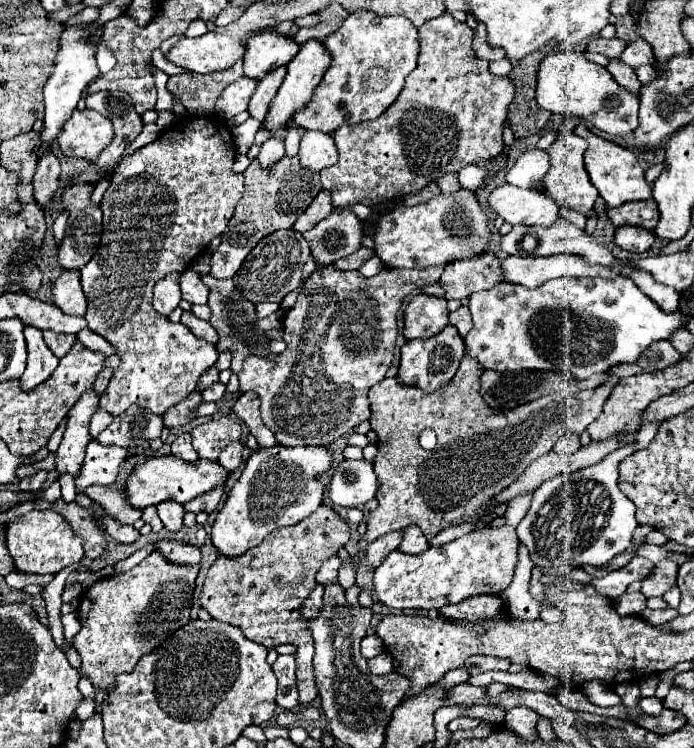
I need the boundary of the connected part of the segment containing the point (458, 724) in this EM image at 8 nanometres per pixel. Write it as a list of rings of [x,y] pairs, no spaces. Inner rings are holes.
[[[459,717],[454,719],[454,721],[448,725],[448,729],[450,729],[450,731],[469,730],[478,727],[480,723],[482,723],[480,719]]]

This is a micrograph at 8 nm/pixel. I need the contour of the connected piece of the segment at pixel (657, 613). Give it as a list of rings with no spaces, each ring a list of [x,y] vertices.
[[[645,608],[643,611],[640,612],[640,617],[642,619],[646,619],[649,623],[654,625],[664,624],[674,617],[678,616],[677,609],[657,609],[653,610],[650,608]]]

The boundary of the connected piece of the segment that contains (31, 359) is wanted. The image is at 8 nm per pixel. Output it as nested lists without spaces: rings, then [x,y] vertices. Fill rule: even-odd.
[[[26,327],[24,337],[28,343],[28,365],[20,377],[20,389],[32,391],[52,375],[52,371],[58,367],[58,357],[44,343],[40,329]]]

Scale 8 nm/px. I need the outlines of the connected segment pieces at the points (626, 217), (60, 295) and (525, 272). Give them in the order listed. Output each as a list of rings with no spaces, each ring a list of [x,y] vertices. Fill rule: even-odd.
[[[648,199],[648,201],[632,201],[632,203],[622,203],[620,207],[614,207],[614,209],[608,209],[606,211],[608,219],[620,227],[620,225],[640,225],[640,227],[646,227],[652,231],[652,227],[656,227],[656,219],[660,217],[658,211],[656,211],[656,201],[654,199]],[[642,211],[652,211],[652,217],[646,219],[642,215]]]
[[[64,271],[56,279],[52,287],[52,295],[54,295],[54,305],[60,307],[66,315],[86,313],[86,297],[82,293],[78,271]]]
[[[552,255],[552,257],[506,257],[502,261],[504,269],[504,279],[510,283],[520,283],[524,287],[538,287],[548,279],[554,277],[602,277],[602,279],[614,279],[620,273],[616,273],[612,267],[602,267],[602,265],[590,265],[586,259],[578,255]]]

